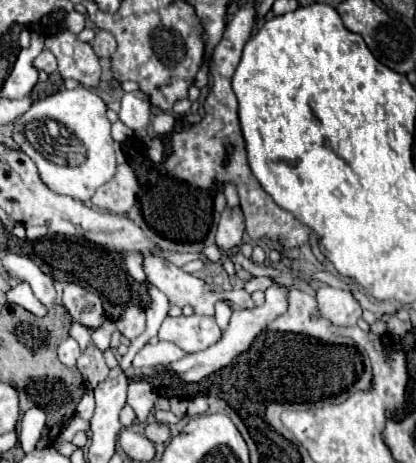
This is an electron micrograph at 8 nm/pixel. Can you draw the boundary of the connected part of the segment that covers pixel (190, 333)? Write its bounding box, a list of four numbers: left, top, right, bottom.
[160,315,220,353]

